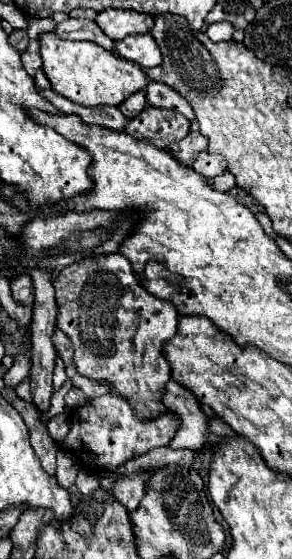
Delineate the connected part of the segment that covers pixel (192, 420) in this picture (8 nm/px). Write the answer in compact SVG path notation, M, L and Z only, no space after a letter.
M174 379L168 381L166 393L162 397L162 403L178 415L180 429L170 441L170 449L192 449L202 451L204 447L210 447L210 431L208 431L208 417L200 409L198 399L178 385Z

